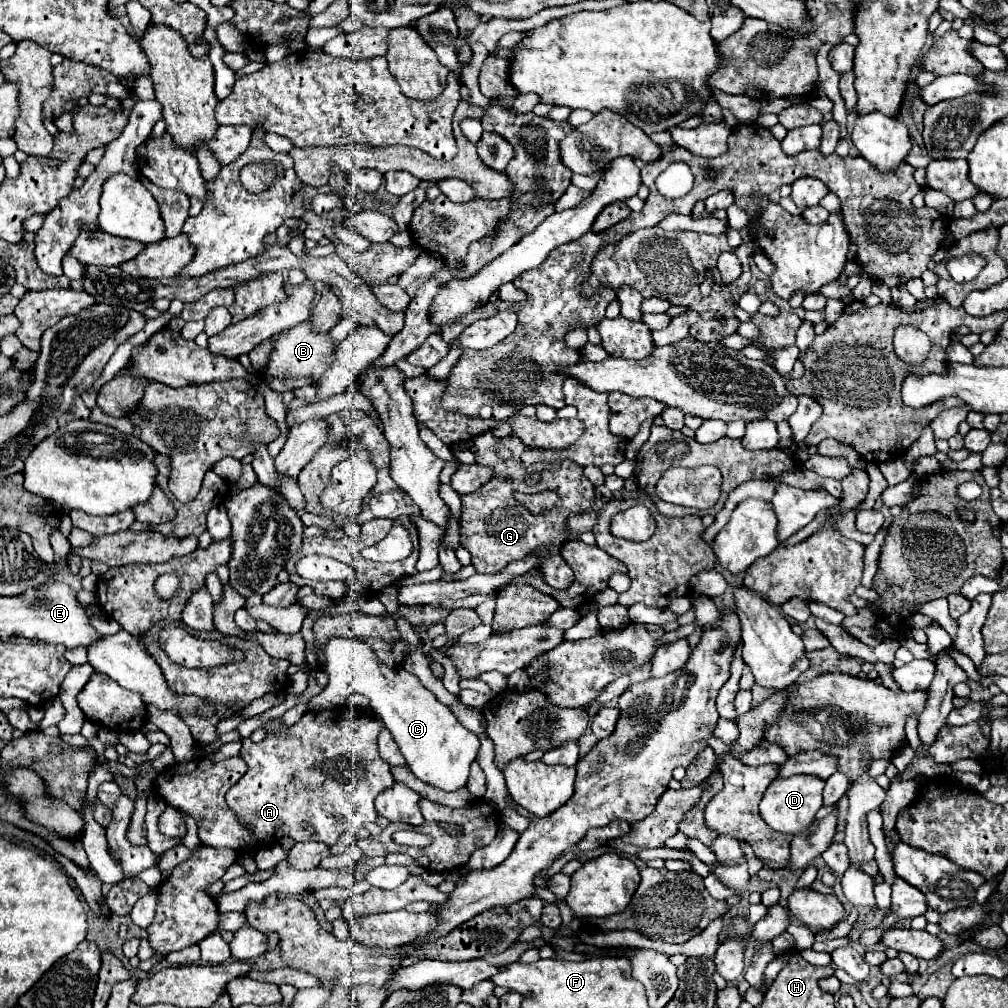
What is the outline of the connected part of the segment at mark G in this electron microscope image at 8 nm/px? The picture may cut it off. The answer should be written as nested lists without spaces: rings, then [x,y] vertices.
[[[562,460],[562,498],[552,510],[532,516],[512,494],[514,486],[508,482],[500,482],[496,486],[486,484],[484,488],[468,496],[460,496],[460,536],[462,546],[472,556],[472,566],[478,574],[498,572],[500,568],[504,568],[504,564],[510,564],[512,560],[524,560],[528,552],[534,552],[538,546],[550,544],[548,548],[556,548],[556,552],[552,552],[552,556],[548,556],[548,560],[544,560],[538,570],[548,586],[566,590],[574,580],[574,572],[560,556],[560,546],[564,544],[564,520],[568,520],[570,514],[588,512],[588,508],[592,508],[596,498],[594,486],[582,474],[582,468],[578,464],[572,464],[572,460]]]

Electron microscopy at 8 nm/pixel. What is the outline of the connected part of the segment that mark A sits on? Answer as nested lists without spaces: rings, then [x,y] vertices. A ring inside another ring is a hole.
[[[336,708],[324,712],[306,712],[290,727],[289,738],[266,736],[258,744],[254,744],[250,738],[244,738],[240,758],[248,764],[248,772],[226,792],[228,808],[260,842],[292,838],[294,842],[314,840],[332,846],[346,830],[356,830],[368,822],[374,822],[378,816],[374,798],[394,784],[394,780],[390,780],[390,766],[378,756],[376,736],[380,730],[380,722],[376,722],[368,710]],[[300,822],[312,822],[316,828],[314,834],[302,830]]]

